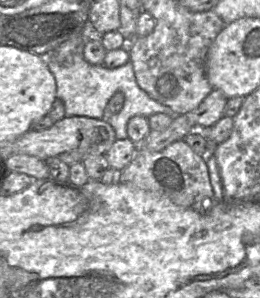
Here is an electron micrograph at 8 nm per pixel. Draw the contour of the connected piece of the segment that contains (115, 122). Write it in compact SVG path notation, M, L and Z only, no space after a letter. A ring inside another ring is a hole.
M52 52L49 55L40 56L46 59L48 68L55 78L56 95L64 103L65 117L84 116L101 119L107 103L116 92L123 93L125 97L120 112L108 120L108 123L115 131L116 139L123 140L128 138L127 123L134 116L148 118L156 113L175 115L169 107L152 99L139 87L135 78L133 65L129 61L117 68L108 69L103 65L92 65L84 58L80 61L75 61L71 66L64 66L53 59Z

